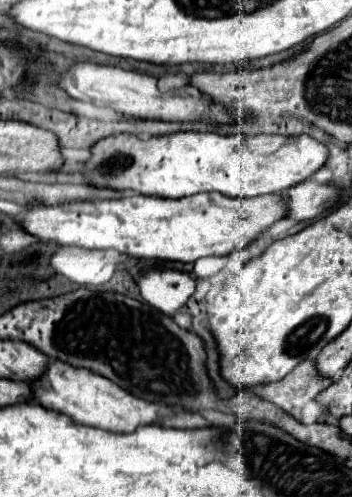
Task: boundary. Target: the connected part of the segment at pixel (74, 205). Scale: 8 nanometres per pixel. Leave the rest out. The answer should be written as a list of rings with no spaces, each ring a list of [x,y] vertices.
[[[218,192],[194,194],[180,200],[130,194],[120,200],[68,202],[58,206],[34,204],[20,218],[22,226],[40,240],[58,242],[60,246],[116,250],[136,260],[160,258],[178,262],[196,262],[204,256],[226,256],[246,248],[266,228],[288,216],[282,194],[254,198],[230,198]]]

